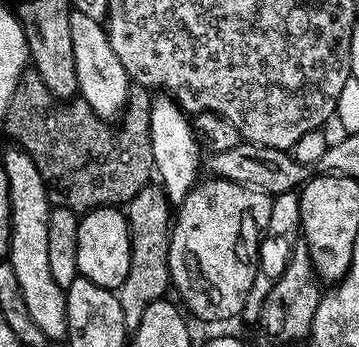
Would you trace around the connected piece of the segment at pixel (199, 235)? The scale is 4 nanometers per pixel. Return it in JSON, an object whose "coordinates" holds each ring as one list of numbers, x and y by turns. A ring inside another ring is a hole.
{"coordinates":[[207,180,191,189,175,210,170,239,171,288,181,302,186,300,188,275,188,281,192,281,190,291,194,291,194,281,198,281,204,299,196,297,190,303,182,303,183,308,200,321,228,321,239,318,246,295,250,295,272,197,233,181],[208,303,220,305,208,307]]}

